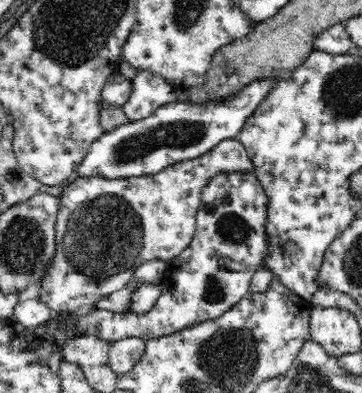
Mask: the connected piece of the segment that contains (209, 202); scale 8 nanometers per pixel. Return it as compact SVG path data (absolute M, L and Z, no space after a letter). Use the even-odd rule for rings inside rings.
M231 171L215 173L209 180L207 180L207 184L202 188L201 191L201 203L197 209L194 237L192 238L190 245L186 247L186 249L182 251L178 257L175 257L174 259L171 259L167 262L167 268L164 272L163 279L158 283L158 286L161 289L161 294L160 297L158 297L158 301L154 303L152 310L142 315L137 315L137 313L130 311L124 313L114 313L100 309L90 310L84 312L84 317L80 317L80 319L75 320L75 324L74 327L72 327L72 330L75 331L76 335L92 335L98 338L98 340L108 342L110 345L112 345L120 339L127 338L139 338L146 342L150 339L174 334L175 331L186 329L198 323L203 323L204 320L218 319L220 315L223 315L223 312L229 311L232 307L234 307L234 304L237 304L239 300L250 294L249 287L251 284L252 275L254 275L254 273L260 269L260 265L263 263L264 256L267 255L267 233L265 228L266 222L267 195L263 193L263 187L260 185L258 178L252 172Z

